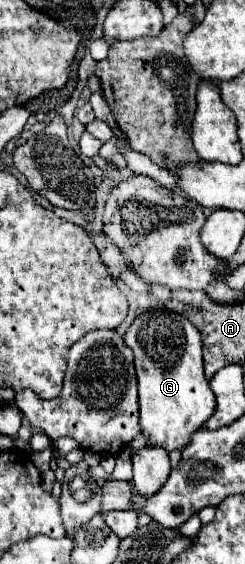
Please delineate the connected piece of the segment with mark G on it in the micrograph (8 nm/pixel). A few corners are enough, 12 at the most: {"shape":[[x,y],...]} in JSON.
{"shape":[[147,311],[135,355],[147,447],[183,449],[215,411],[201,333]]}

